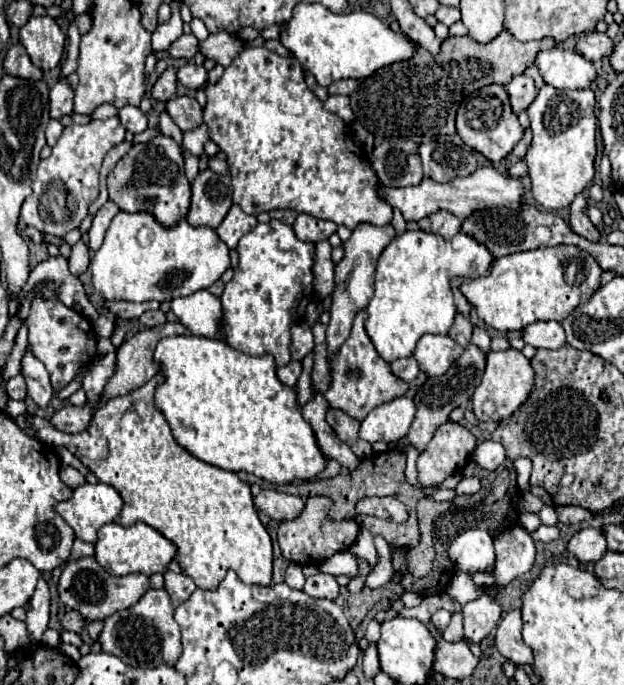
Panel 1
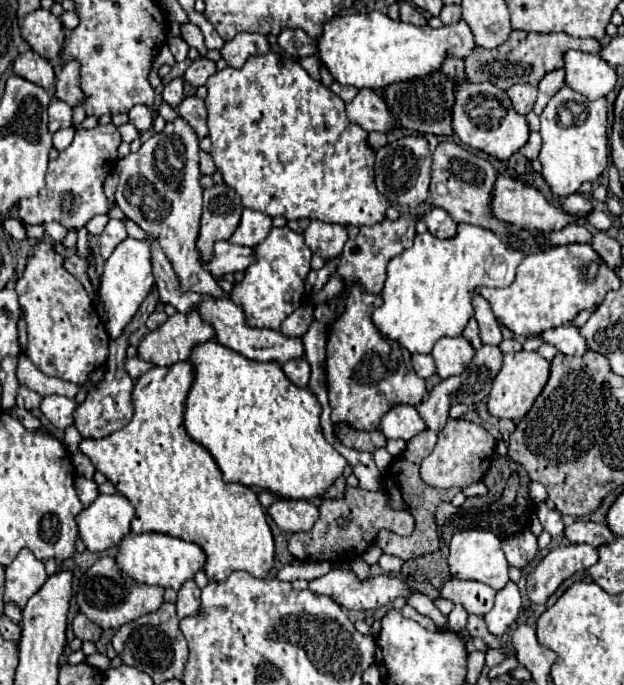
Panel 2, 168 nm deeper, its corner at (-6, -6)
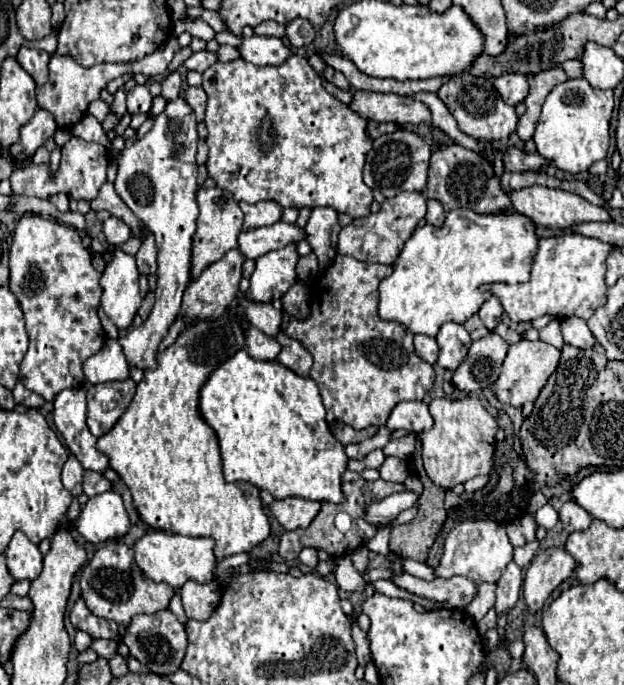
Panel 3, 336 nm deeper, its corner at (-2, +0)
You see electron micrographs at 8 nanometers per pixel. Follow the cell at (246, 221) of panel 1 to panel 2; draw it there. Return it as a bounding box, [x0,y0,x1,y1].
[229,208,271,248]

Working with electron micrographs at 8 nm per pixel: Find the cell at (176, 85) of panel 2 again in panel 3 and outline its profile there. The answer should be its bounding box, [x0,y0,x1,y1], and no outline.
[161,72,181,100]

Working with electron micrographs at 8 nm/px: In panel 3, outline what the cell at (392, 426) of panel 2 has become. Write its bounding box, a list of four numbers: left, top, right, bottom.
[387,400,433,432]

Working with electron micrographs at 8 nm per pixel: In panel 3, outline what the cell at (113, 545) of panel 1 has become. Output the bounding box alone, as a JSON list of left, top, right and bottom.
[135,532,217,588]

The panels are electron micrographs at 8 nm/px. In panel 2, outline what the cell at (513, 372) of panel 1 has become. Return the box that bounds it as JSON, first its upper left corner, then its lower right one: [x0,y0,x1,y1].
[487,350,549,422]

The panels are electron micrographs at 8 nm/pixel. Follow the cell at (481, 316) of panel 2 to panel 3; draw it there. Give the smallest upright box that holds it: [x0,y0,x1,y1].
[479,296,503,330]

